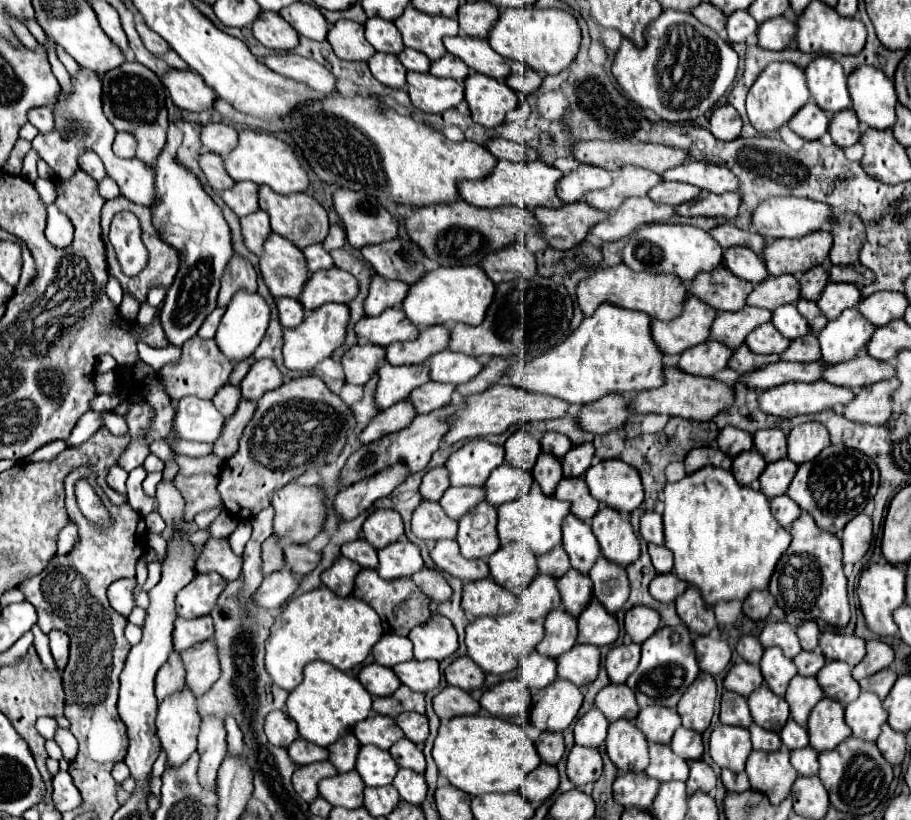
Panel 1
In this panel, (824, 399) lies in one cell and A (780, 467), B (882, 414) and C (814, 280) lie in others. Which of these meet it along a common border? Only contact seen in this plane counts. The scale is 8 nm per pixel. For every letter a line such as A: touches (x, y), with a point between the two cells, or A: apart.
A: apart
B: touches (851, 399)
C: apart

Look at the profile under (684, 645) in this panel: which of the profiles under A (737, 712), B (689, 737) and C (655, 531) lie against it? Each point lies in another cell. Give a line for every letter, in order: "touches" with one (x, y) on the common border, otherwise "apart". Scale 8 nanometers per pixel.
A: apart
B: apart
C: apart

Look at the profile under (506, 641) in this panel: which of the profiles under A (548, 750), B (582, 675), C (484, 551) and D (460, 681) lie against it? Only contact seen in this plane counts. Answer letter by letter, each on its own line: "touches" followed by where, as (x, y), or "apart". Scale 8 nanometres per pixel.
A: apart
B: apart
C: apart
D: touches (476, 664)

